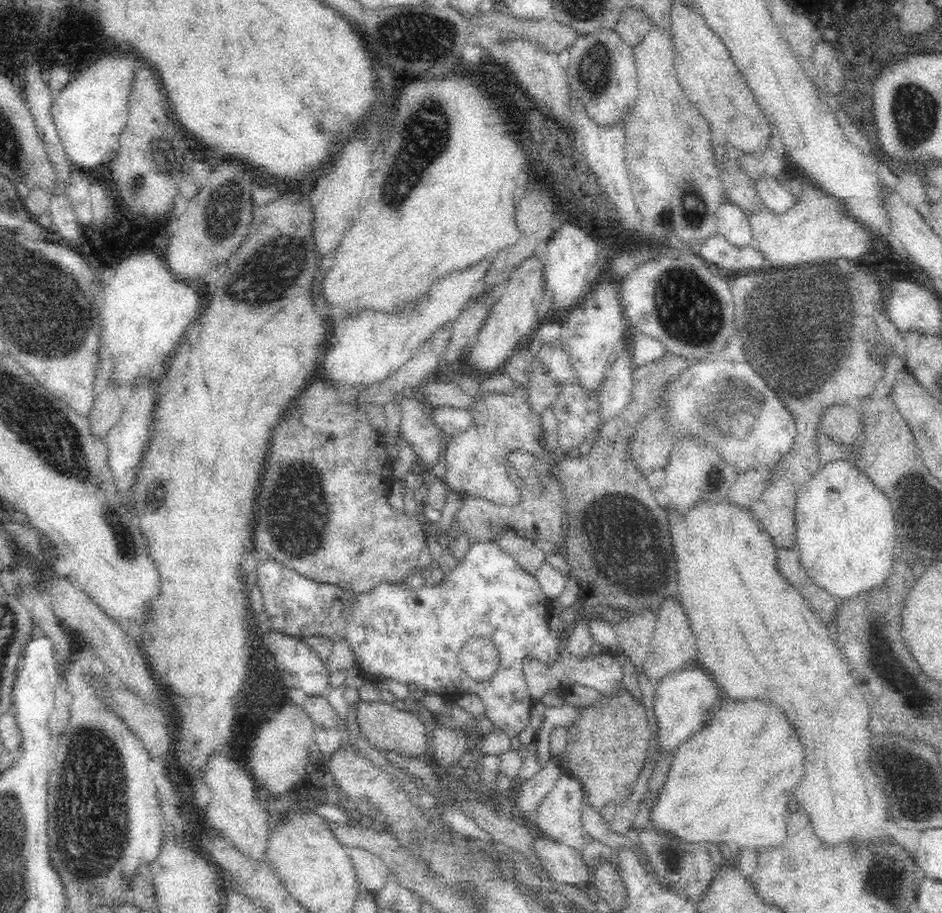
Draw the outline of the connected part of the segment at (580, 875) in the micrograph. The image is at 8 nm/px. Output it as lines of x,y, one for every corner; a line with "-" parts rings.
546,836
536,838
534,844
538,856
554,880
579,887
594,882
595,877
590,874
590,867
584,861
582,851

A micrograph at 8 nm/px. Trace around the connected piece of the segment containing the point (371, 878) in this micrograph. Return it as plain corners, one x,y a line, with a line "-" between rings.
346,846
346,850
355,868
360,889
380,889
388,870
381,858
360,846

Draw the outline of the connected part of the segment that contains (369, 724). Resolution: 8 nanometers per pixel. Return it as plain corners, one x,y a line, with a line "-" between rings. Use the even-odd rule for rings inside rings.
359,700
350,707
352,707
350,715
356,715
356,722
361,735
379,753
396,753
409,758
426,757
428,748
428,745
426,745
427,728
412,712
395,710
393,705
384,703
381,700

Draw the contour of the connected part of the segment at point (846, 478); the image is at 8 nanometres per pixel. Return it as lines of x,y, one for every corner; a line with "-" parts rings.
839,459
821,466
797,496
796,550
800,561
808,576
834,596
878,592
894,564
896,524
890,500
870,480
860,480
866,476
850,461

